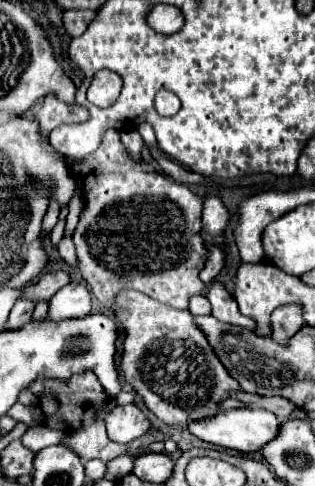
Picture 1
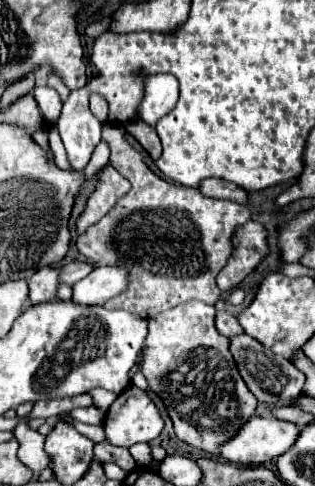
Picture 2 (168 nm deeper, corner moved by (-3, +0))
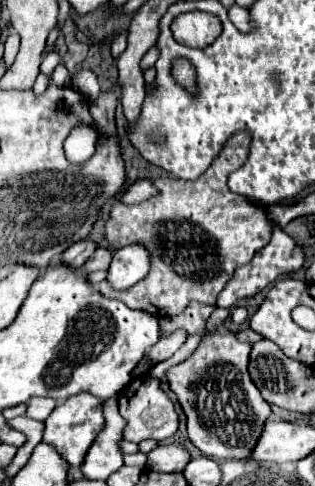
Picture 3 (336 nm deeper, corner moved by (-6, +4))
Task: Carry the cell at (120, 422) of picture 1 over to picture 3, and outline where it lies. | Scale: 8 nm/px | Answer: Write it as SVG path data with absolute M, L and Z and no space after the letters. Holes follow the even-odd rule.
M148 375L132 379L126 385L126 389L122 389L122 393L118 395L118 407L120 407L120 415L128 421L128 425L124 429L124 439L126 437L130 437L130 439L126 439L126 441L134 441L134 443L140 443L144 439L162 441L178 431L178 425L180 425L178 413L176 413L172 401L168 399L168 395L160 389L158 379L152 379Z

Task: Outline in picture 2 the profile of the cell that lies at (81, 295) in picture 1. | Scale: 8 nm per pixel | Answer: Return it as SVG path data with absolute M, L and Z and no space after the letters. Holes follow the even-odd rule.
M97 267L83 281L73 285L73 303L103 305L107 299L119 295L127 285L127 271L121 267Z

